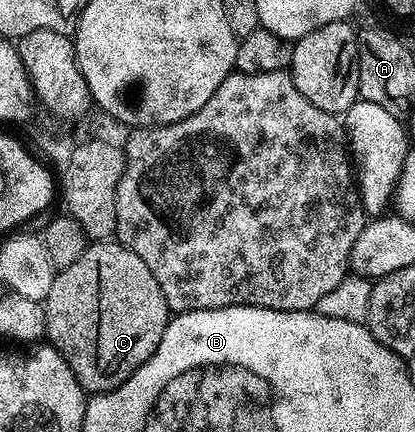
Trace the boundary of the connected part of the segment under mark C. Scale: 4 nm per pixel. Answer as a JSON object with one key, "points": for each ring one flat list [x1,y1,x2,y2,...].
{"points":[[117,240,87,245,80,260,61,267,44,305,49,345,65,356,78,383,91,395,116,389,144,365,172,317,148,264]]}

